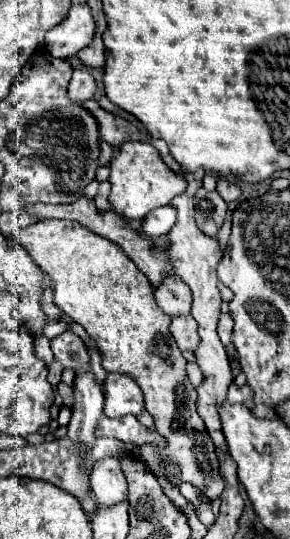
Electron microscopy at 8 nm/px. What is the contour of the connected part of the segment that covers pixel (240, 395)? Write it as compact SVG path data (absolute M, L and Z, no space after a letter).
M232 384L228 388L228 402L232 402L232 404L244 404L250 398L252 398L252 392L250 392L250 386L248 384L242 386L242 388L238 388L236 384Z

